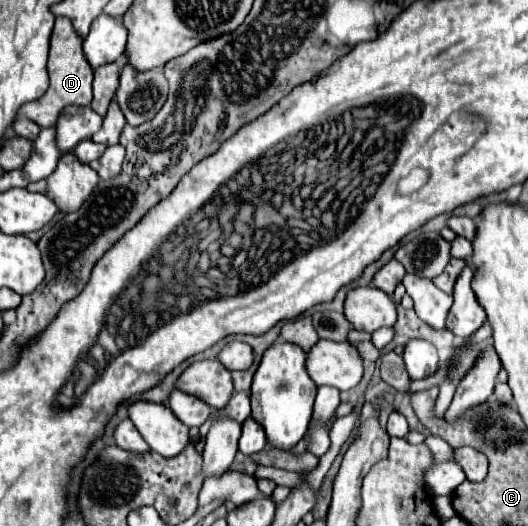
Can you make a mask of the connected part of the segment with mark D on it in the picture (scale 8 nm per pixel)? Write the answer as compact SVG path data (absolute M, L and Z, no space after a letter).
M56 18L54 30L52 30L52 40L50 40L50 56L48 56L50 86L42 98L26 102L24 106L20 106L20 112L28 120L36 122L40 128L50 128L56 124L56 118L58 118L60 110L64 110L64 106L92 102L92 68L82 54L84 54L82 40L72 30L72 24L66 18Z

